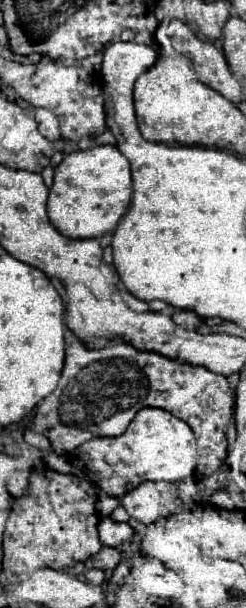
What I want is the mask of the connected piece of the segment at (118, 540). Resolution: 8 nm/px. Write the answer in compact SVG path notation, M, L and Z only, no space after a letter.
M103 517L99 521L97 531L99 531L99 541L105 547L119 547L123 541L131 537L131 529L127 527L127 523L117 523L109 517Z

